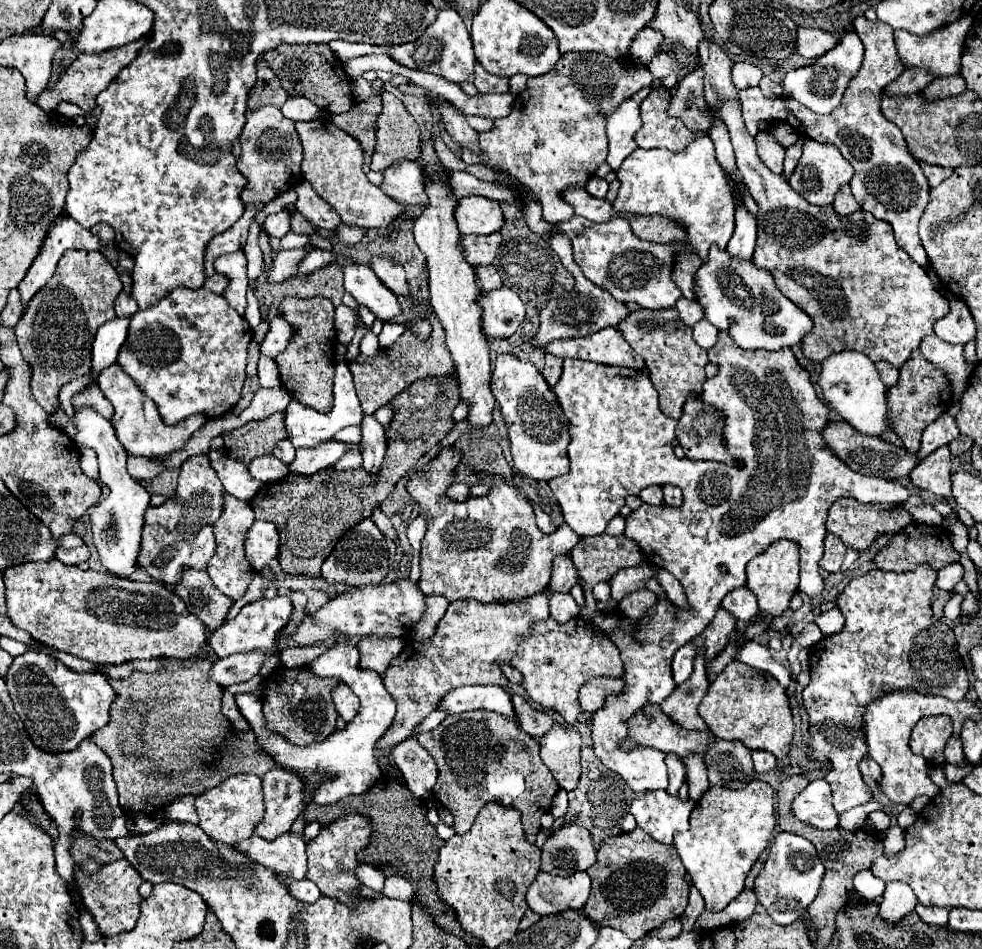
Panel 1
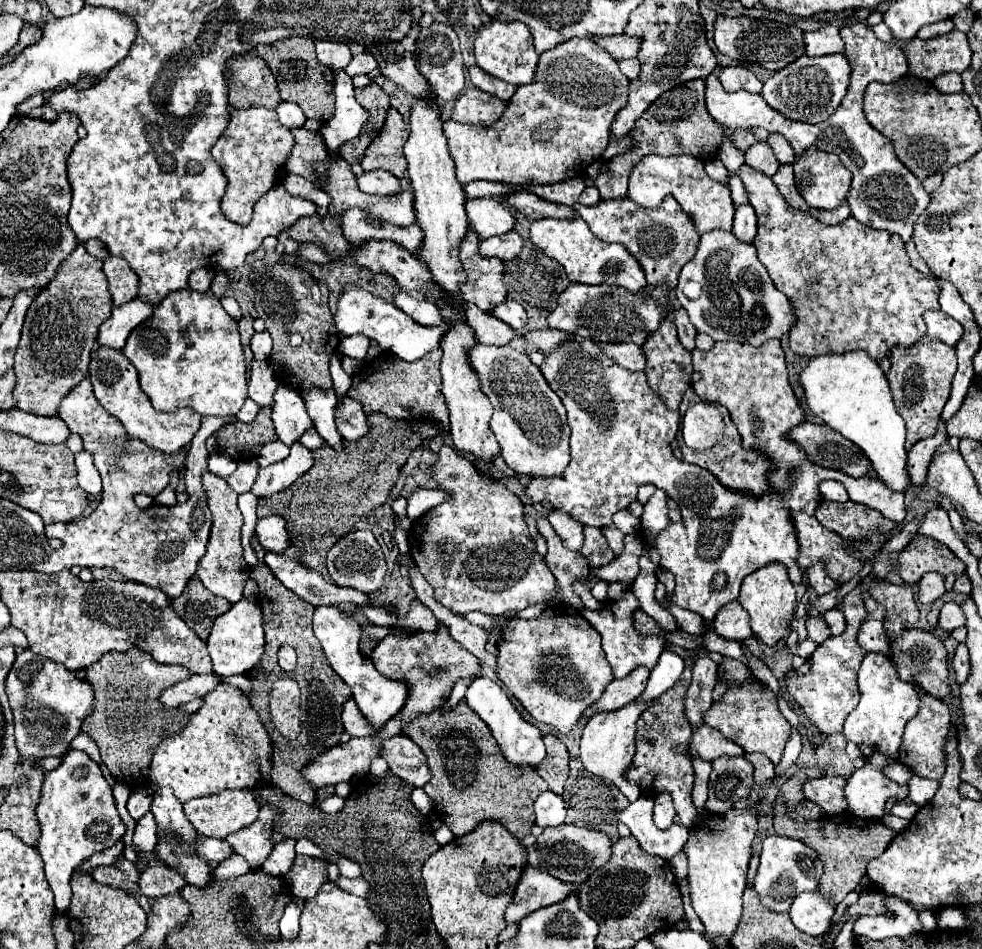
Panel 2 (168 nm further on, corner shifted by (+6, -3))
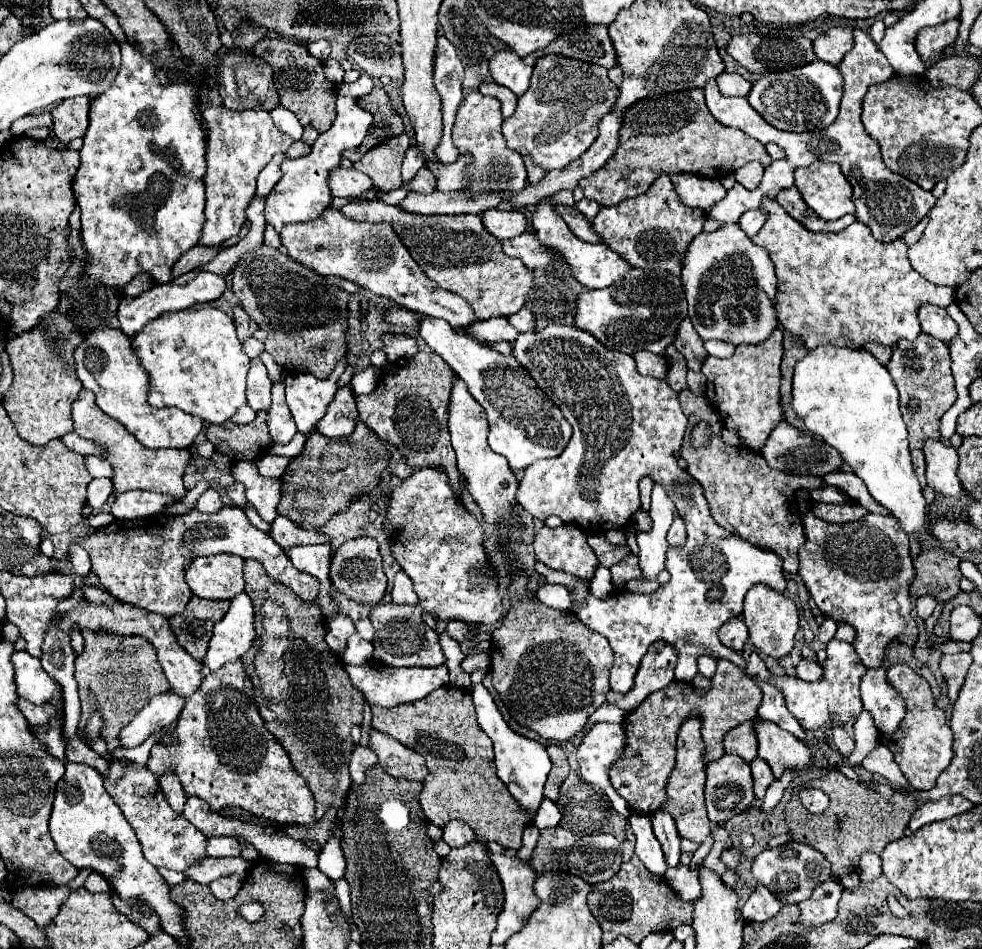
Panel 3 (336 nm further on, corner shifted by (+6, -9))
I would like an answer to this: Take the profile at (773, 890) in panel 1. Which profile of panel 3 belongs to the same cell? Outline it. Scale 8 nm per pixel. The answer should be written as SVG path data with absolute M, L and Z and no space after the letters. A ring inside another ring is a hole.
M790 840L782 846L766 848L764 852L760 852L754 858L752 874L760 884L764 884L772 894L776 894L776 898L782 900L784 904L798 904L800 900L806 900L818 884L830 878L830 862L816 848Z

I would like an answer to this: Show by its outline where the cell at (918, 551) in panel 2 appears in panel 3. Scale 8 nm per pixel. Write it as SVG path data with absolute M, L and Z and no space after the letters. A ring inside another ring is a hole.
M944 548L922 550L914 560L916 578L910 586L912 598L934 596L936 602L946 604L960 592L962 572L958 568L960 558Z

